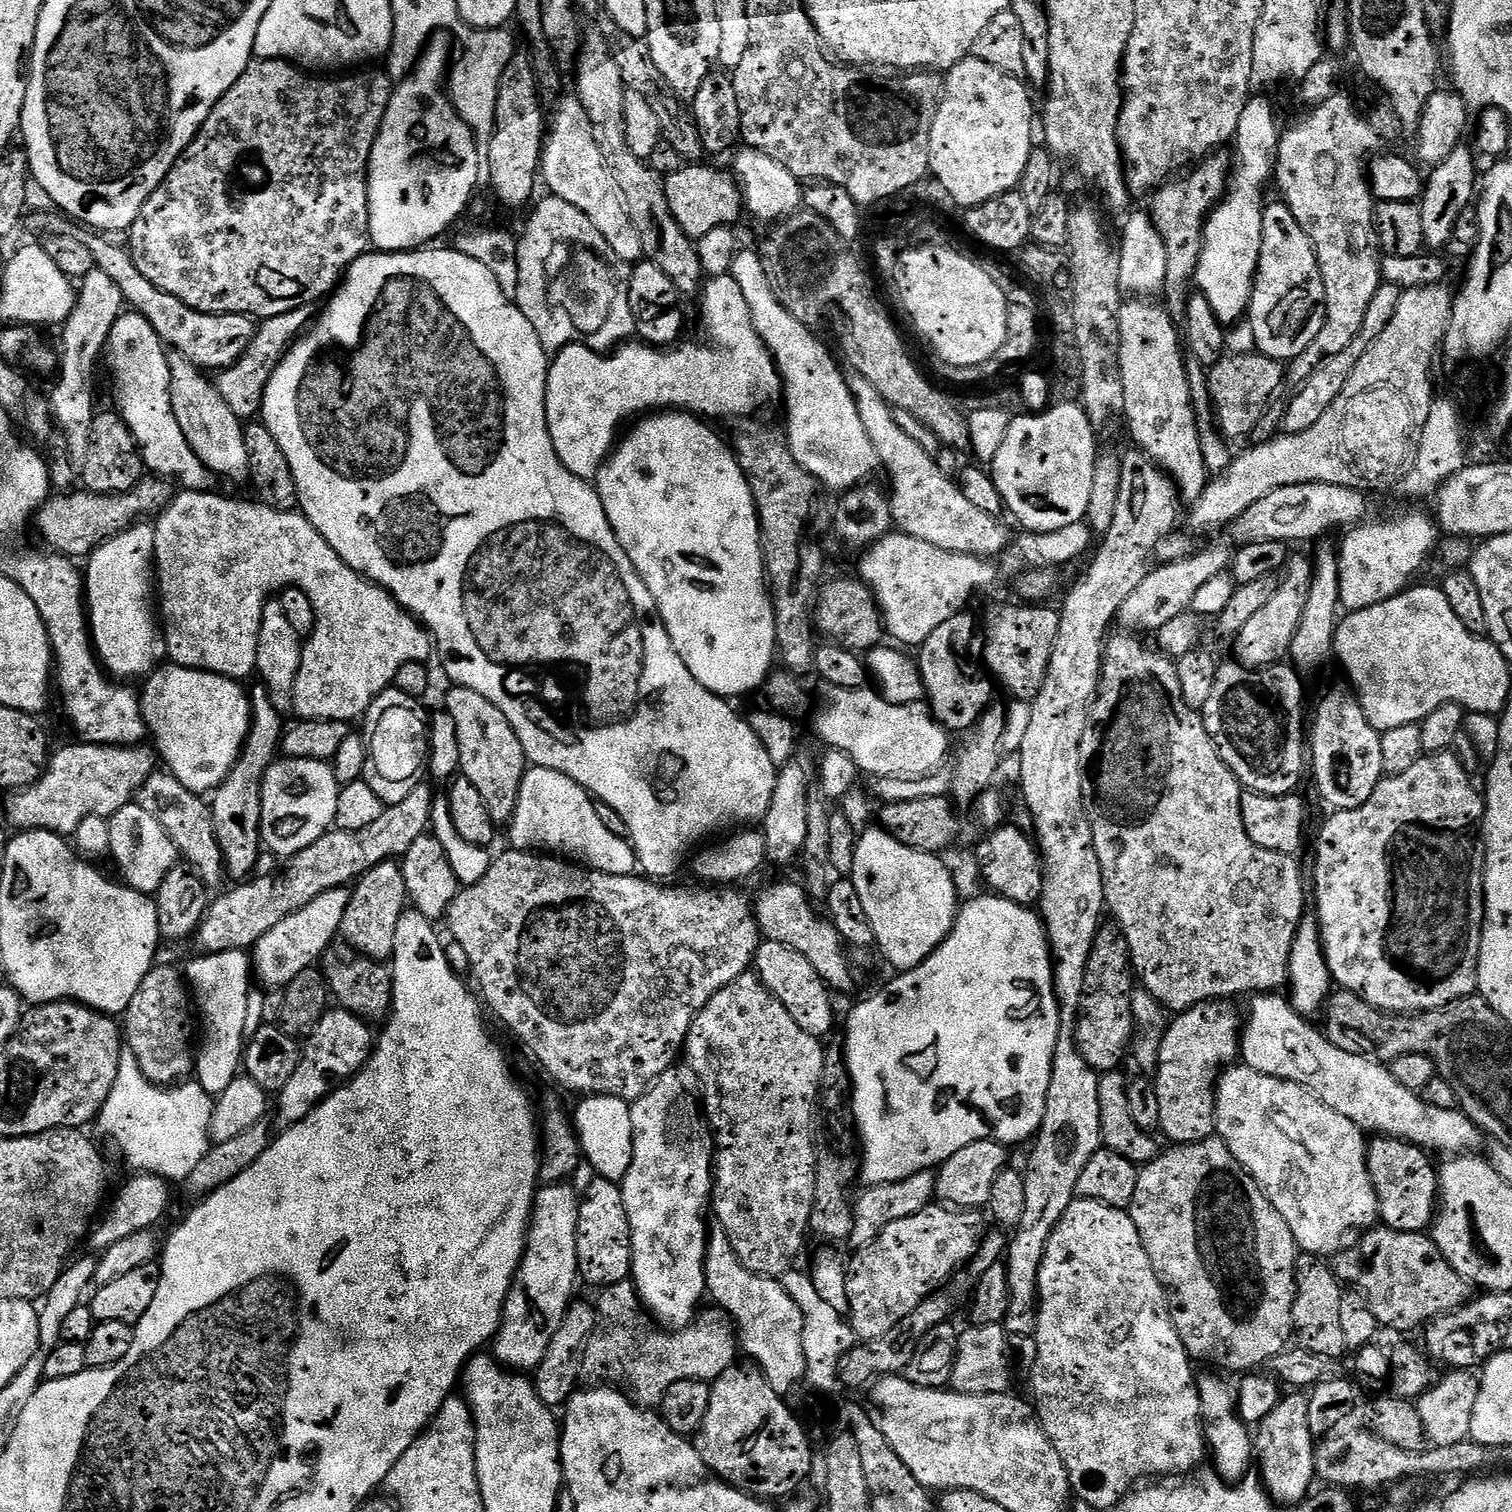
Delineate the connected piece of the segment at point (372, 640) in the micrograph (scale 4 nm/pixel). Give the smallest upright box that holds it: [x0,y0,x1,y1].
[154,491,434,722]

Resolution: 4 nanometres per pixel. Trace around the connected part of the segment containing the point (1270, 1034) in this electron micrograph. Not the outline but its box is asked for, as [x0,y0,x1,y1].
[1242,994,1482,1154]

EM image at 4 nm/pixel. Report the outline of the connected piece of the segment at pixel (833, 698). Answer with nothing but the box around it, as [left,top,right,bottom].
[816,684,950,780]

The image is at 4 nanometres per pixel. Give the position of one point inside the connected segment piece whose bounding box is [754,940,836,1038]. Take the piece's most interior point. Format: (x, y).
(796, 984)

